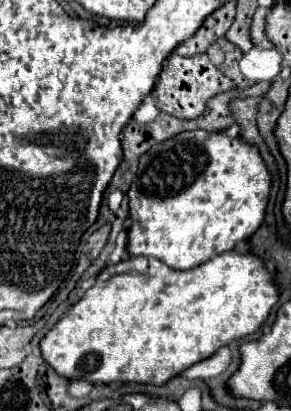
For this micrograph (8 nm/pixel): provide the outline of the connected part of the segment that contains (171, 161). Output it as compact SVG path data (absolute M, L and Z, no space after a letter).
M183 131L183 133L171 137L171 139L163 141L163 143L153 145L139 159L137 177L135 177L135 181L131 183L131 187L127 191L127 197L129 197L129 217L131 217L131 227L127 231L127 253L129 253L129 257L145 255L145 257L151 257L151 259L159 259L163 265L167 265L169 269L177 269L177 271L193 269L193 267L197 267L197 265L213 259L215 255L231 251L239 241L249 239L259 229L259 225L265 219L265 207L267 207L267 201L269 201L269 189L271 189L271 175L269 175L269 171L267 171L267 167L265 167L265 163L261 159L257 147L247 145L243 139L231 139L231 137L225 137L221 133Z

